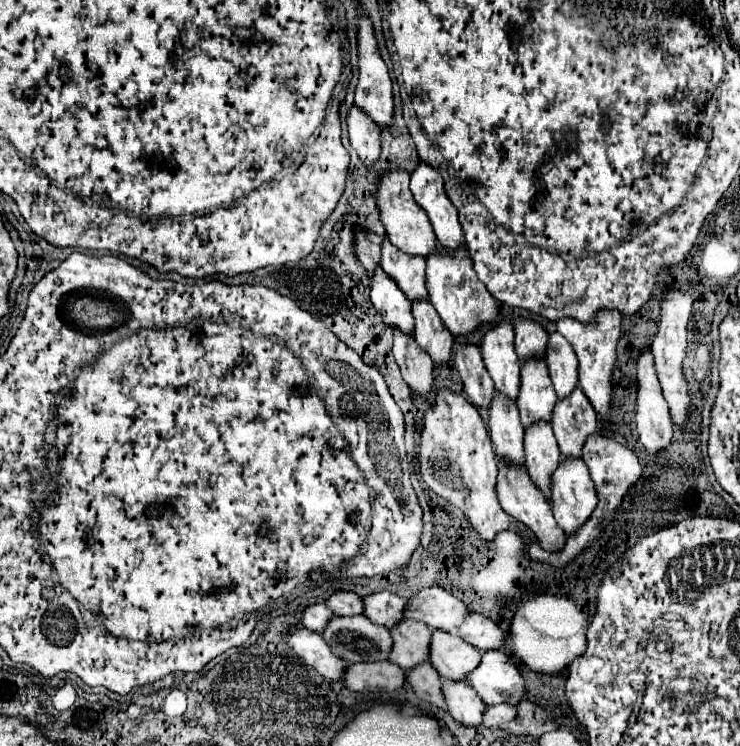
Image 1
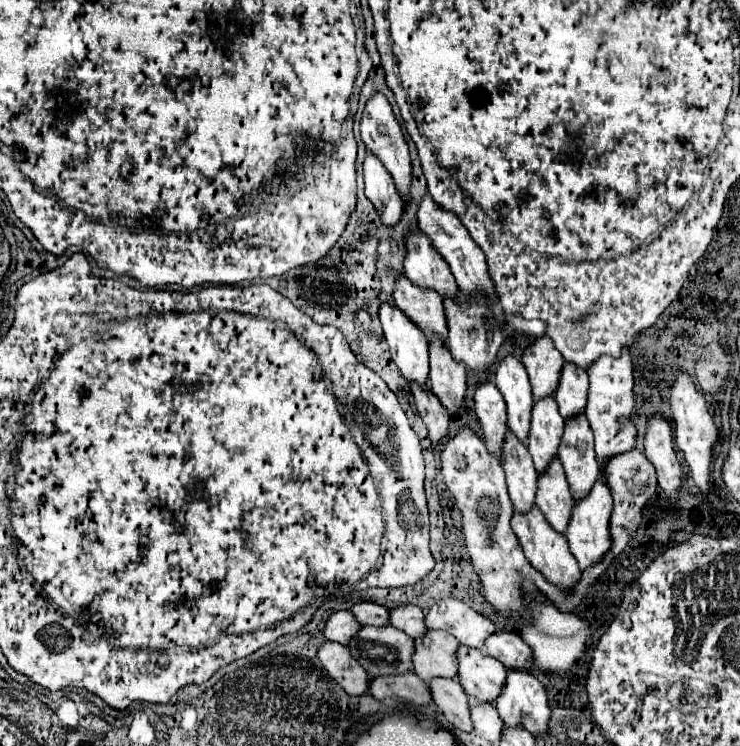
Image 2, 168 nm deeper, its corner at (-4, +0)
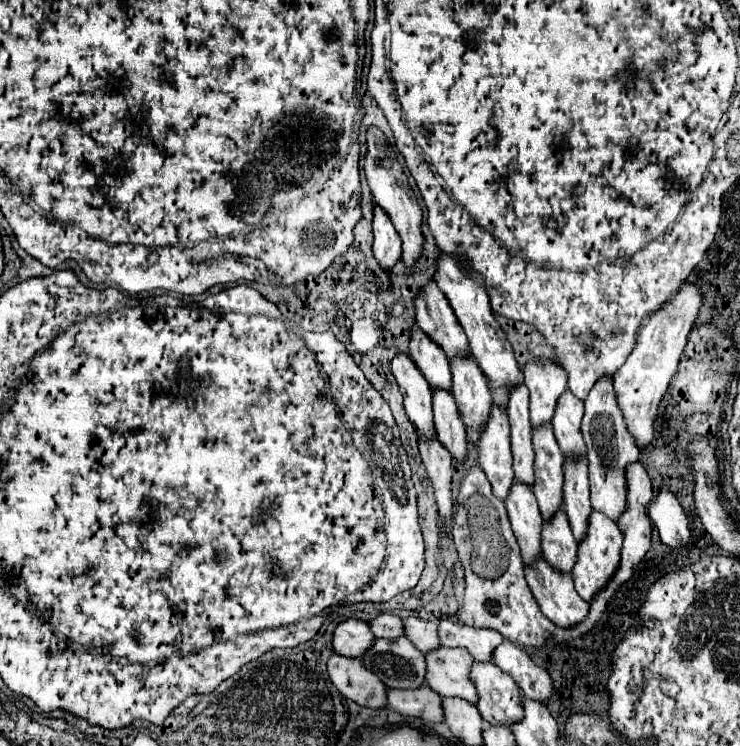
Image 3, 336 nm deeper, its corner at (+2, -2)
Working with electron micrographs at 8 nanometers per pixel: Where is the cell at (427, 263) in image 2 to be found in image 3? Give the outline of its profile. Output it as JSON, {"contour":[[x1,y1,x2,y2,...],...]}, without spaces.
{"contour":[[429,281,427,287,413,297,413,305,419,327,445,349,449,359,469,353,465,331,459,327,459,321,455,319,447,297,439,291,435,281]]}

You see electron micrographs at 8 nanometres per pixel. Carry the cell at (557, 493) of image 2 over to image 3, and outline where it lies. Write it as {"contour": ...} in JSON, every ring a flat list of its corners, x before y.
{"contour":[[559,509,555,513,555,519,551,519,551,523,543,521,543,557,559,571,567,571,571,573,573,563,575,563,575,555,577,555,577,541,571,535,571,527,567,521,567,515,563,509]]}

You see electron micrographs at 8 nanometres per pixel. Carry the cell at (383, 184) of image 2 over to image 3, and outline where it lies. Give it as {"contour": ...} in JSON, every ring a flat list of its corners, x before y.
{"contour":[[377,203,373,205,373,235,373,255,379,265,389,271,401,257,401,239,391,219,387,219,387,213]]}

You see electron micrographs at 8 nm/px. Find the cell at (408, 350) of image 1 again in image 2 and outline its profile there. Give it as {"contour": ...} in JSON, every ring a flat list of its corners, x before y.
{"contour":[[411,385,411,393,415,397,415,407,419,417,423,419,427,431,429,431,429,439,433,445,439,445,443,437,449,435,449,413,443,405,439,405,437,397,433,397,433,393,421,393,417,389,417,385]]}

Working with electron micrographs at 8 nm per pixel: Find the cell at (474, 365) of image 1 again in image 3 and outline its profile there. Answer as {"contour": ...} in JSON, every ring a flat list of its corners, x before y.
{"contour":[[491,405,489,419,477,437,477,461,487,473,493,493,503,499,513,483,513,469,509,449,509,421,501,407]]}

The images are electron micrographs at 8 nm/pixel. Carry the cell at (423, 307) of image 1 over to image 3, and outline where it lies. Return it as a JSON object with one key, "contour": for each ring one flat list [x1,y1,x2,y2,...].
{"contour":[[435,389,433,391,433,415,435,415,435,431,437,439,449,449,453,459,463,461,467,455,467,431,463,427,459,405,451,391]]}

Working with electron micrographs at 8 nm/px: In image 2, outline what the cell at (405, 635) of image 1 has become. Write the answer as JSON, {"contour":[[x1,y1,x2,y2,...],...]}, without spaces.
{"contour":[[427,631,423,637,415,639,413,671,427,683,433,677,455,677,457,649,459,641,453,635,441,631]]}

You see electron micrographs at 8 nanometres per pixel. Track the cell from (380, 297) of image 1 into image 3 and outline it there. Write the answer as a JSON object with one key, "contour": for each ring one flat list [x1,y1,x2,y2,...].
{"contour":[[399,351,391,361,391,371,397,379,397,385,405,399,405,411,411,423,417,427,417,433,423,433,425,437,435,435,433,427,433,411,431,411,431,387,427,379,423,379,423,373,415,367,413,359]]}

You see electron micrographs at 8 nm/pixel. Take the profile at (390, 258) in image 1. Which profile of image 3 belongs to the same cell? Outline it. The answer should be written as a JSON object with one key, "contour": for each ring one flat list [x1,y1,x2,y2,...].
{"contour":[[413,323,411,325,411,341,409,341,409,355,423,371,425,379,429,381,431,389,441,387,441,389,451,389,451,371,449,371,449,361,443,351,439,351,439,345,427,335,423,335,423,329]]}

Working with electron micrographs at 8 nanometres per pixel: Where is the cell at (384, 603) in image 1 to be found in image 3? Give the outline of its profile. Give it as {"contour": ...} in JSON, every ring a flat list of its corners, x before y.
{"contour":[[407,617,403,619,405,625,405,637,419,649,419,651,431,651,439,647,437,637,437,623,423,621,419,617]]}

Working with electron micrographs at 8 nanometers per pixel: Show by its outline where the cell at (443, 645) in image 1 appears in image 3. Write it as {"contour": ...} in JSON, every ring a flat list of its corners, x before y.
{"contour":[[473,663,471,681,477,691,477,709,491,725,509,725,523,717,517,683,493,663]]}

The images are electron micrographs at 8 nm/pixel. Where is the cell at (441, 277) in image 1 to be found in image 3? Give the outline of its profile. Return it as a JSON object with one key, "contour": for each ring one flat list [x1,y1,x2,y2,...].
{"contour":[[467,355,467,359,451,359,449,365,453,375,451,393,455,395,467,431,475,437,491,409,491,387,487,387,487,377,473,355]]}

